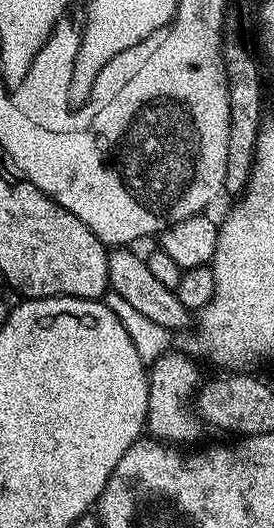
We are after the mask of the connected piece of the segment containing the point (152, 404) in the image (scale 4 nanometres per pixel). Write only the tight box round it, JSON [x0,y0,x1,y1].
[146,348,200,444]

